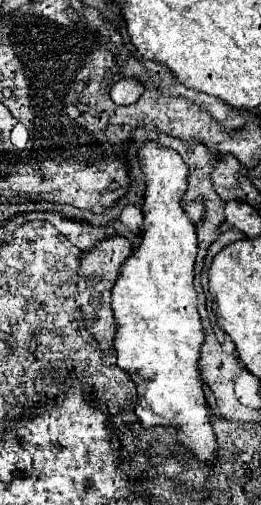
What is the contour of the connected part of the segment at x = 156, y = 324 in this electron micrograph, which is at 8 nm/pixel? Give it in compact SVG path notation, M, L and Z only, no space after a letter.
M145 141L139 149L139 163L145 179L143 197L143 229L141 243L133 247L129 257L119 267L119 277L111 289L111 307L115 317L115 339L117 365L131 373L139 391L139 405L135 413L143 427L153 425L177 425L179 443L189 449L199 461L213 461L217 443L209 423L207 399L203 393L203 381L199 375L199 349L203 345L203 327L197 313L197 293L193 289L193 265L197 255L197 235L195 225L189 221L181 207L181 197L187 189L187 165L177 155L177 151L163 147L157 141Z

